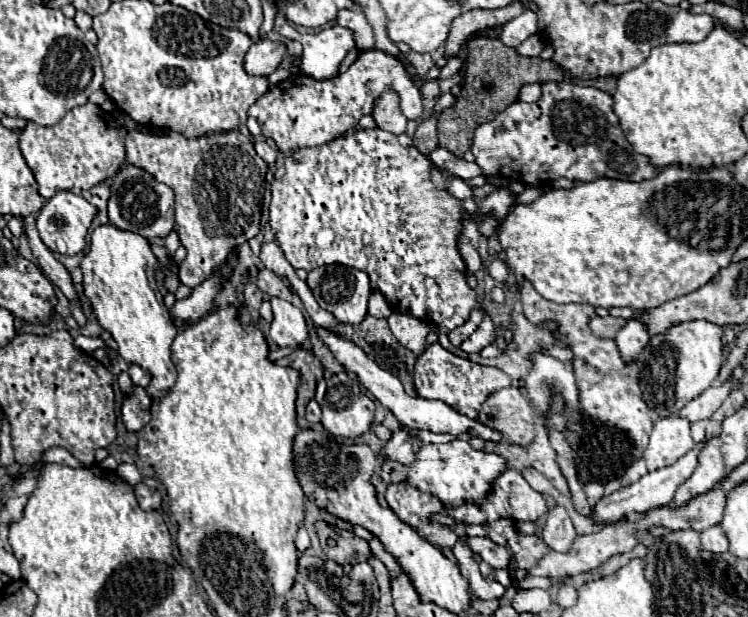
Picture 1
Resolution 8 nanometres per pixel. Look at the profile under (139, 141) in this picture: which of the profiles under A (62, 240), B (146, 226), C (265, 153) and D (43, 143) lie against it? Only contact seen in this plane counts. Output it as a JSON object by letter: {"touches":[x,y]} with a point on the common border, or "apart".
{"A":"apart","B":{"touches":[158,181]},"C":{"touches":[259,155]},"D":{"touches":[124,147]}}

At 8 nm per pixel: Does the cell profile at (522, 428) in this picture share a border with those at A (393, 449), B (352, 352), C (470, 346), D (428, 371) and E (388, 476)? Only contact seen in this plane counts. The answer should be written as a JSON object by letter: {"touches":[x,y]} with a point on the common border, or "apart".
{"A":"apart","B":{"touches":[494,429]},"C":"apart","D":{"touches":[486,399]},"E":"apart"}

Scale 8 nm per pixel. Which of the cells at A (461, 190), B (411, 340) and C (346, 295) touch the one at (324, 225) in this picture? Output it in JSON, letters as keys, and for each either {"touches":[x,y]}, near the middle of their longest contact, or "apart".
{"A":{"touches":[453,195]},"B":{"touches":[412,316]},"C":{"touches":[349,267]}}

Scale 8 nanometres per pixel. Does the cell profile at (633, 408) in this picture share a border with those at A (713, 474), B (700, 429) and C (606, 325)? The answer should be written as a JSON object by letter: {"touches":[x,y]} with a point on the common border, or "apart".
{"A":"apart","B":"apart","C":{"touches":[593,332]}}

